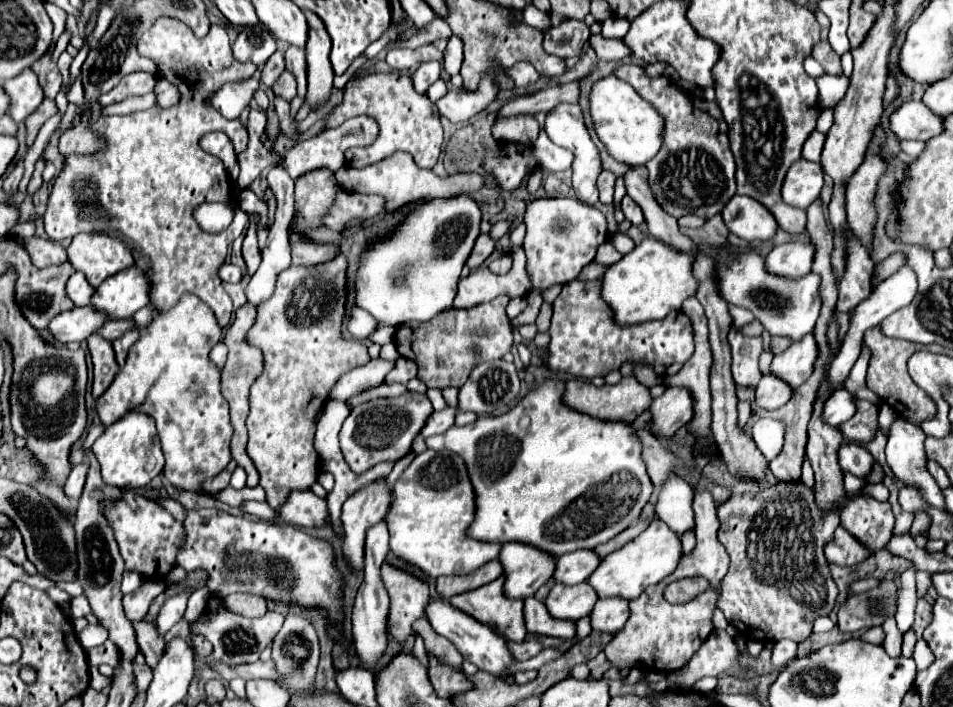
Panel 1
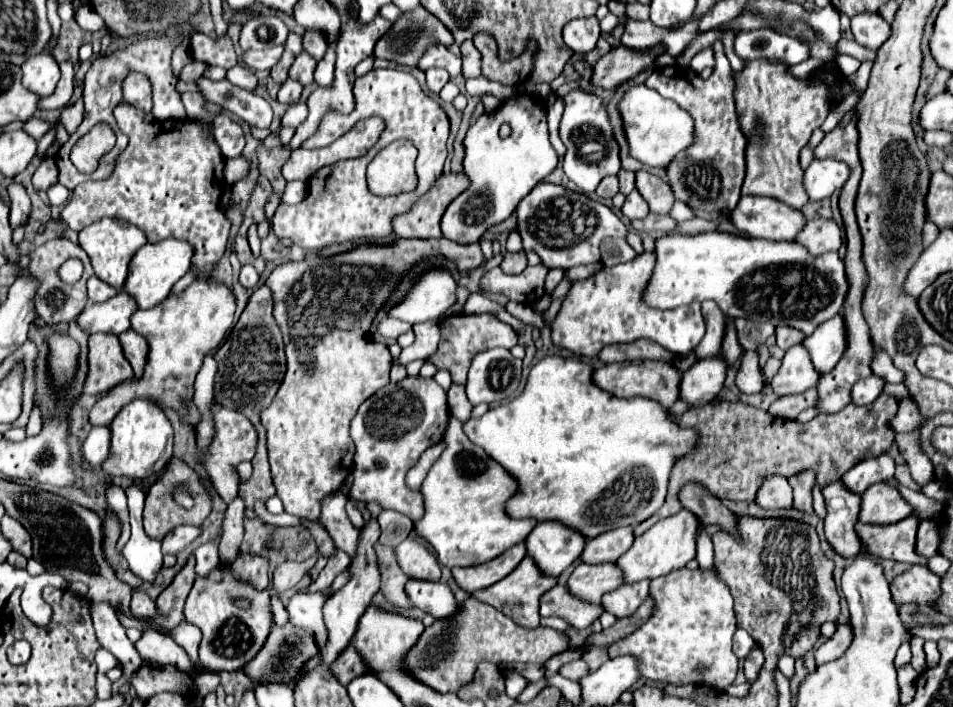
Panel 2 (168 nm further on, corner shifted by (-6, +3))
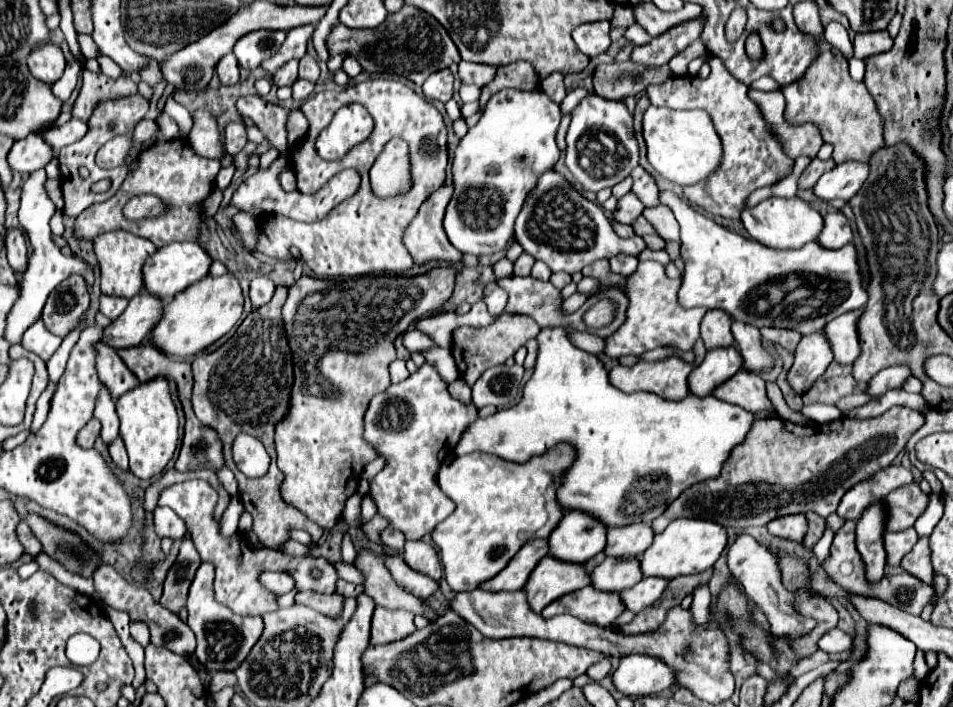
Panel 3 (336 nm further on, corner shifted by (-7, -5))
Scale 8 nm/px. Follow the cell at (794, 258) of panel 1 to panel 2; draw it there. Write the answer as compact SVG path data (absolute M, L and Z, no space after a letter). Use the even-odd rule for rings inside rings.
M812 220L796 234L792 242L800 242L812 256L820 256L830 250L838 250L842 236L834 220Z

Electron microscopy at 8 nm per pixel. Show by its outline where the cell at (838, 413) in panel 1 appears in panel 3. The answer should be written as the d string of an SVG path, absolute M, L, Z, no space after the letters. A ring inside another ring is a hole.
M897 364L897 366L889 366L885 370L881 370L879 374L873 376L873 380L869 382L869 394L871 396L883 396L887 390L899 388L907 378L911 376L909 366Z

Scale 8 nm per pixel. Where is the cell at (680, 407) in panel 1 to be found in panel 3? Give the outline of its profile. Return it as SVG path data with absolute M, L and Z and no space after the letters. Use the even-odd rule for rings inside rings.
M735 346L709 350L705 360L689 376L691 394L709 396L719 384L737 374L741 370L741 364L743 356L741 350Z

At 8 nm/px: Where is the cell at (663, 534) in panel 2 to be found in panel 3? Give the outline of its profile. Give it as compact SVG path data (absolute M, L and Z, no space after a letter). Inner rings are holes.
M677 518L661 534L655 536L653 544L641 554L643 576L677 578L683 574L699 574L711 568L727 546L727 530L715 522L701 522L695 518Z

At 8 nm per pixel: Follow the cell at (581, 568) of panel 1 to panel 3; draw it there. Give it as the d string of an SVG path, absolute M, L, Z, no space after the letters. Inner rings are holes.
M619 526L611 528L607 534L607 556L613 558L627 558L627 556L641 556L653 542L653 528L645 526Z

